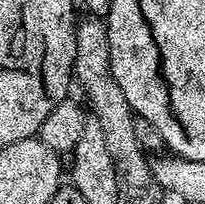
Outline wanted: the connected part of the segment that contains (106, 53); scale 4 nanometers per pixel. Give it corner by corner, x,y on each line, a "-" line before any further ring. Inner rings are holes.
86,17
86,20
77,24
78,32
76,33
76,57
74,58
74,79
82,86
82,91
86,94
90,101
91,107
94,109
96,121
104,129
104,142
108,145
110,156
114,162
116,169
116,177
119,184
138,183
142,187
154,187
154,174
150,168
151,160
146,159
144,152
138,148
138,131
134,128
136,124
135,113
128,105
128,97
124,97
124,89
120,89
120,85
116,85
116,77
112,77
112,69
110,68
110,50
108,49
108,33
106,32
106,24
101,18

